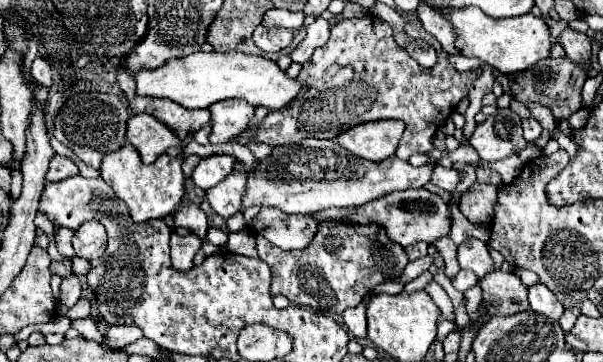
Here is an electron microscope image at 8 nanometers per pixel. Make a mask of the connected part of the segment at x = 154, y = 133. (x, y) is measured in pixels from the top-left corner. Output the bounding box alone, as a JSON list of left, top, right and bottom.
[126,114,192,164]

